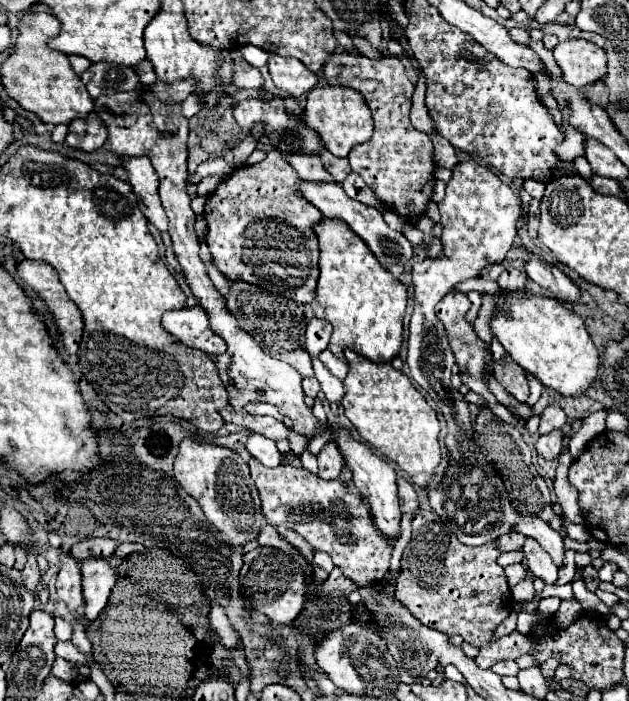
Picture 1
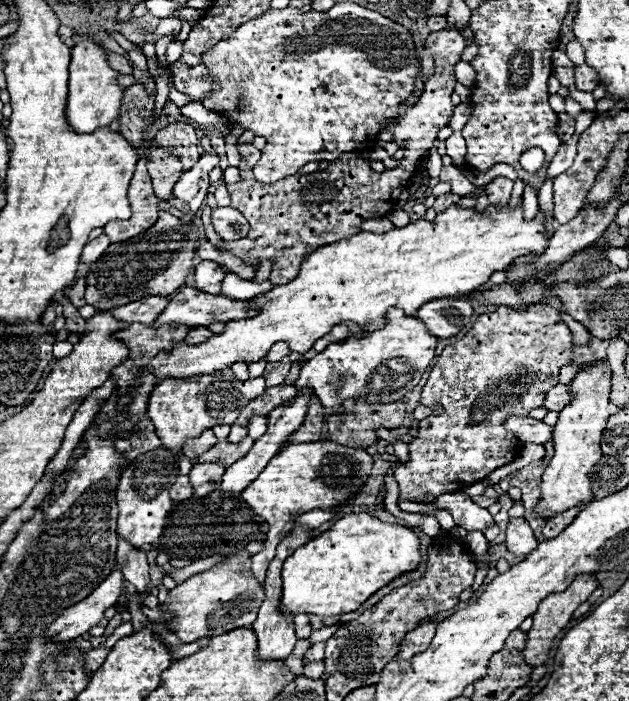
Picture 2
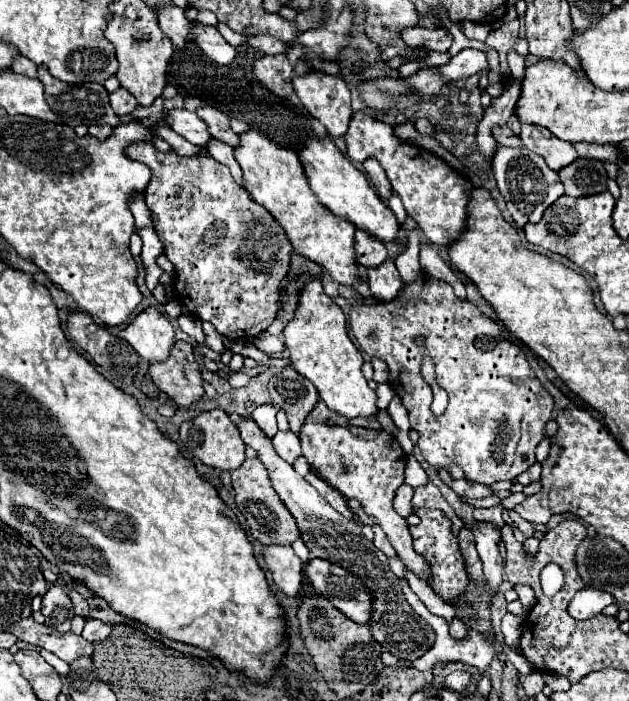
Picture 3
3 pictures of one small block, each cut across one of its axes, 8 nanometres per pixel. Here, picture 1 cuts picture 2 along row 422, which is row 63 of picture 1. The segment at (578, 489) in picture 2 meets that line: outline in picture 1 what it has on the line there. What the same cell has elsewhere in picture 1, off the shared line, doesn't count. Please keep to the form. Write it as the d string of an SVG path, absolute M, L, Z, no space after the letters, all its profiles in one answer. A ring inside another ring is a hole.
M576 38L576 40L560 42L554 48L554 60L562 70L564 82L568 82L572 86L578 86L578 88L582 88L586 84L592 84L596 80L602 80L606 76L606 52L600 46L596 46L588 40L578 40Z

